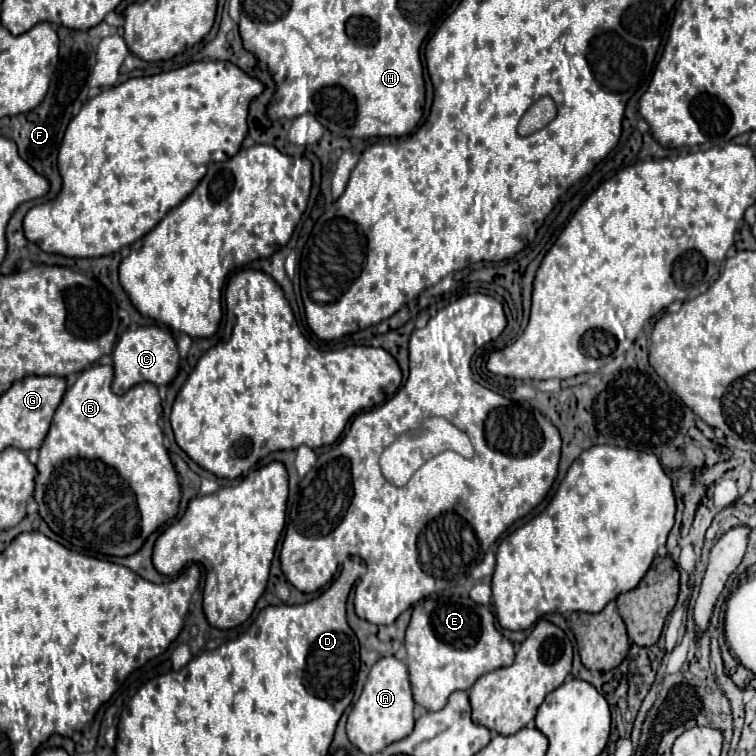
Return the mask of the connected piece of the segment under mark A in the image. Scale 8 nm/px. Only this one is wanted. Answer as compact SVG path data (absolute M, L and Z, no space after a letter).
M382 657L370 669L362 695L348 715L346 723L348 739L362 753L374 755L384 751L384 745L400 741L400 737L408 737L408 733L412 733L412 725L414 725L414 697L408 681L408 669L396 657Z

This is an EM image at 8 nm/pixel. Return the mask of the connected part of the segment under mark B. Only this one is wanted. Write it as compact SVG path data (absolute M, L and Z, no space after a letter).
M94 365L90 369L86 369L72 387L68 387L54 419L52 419L52 425L50 425L50 431L44 439L44 445L40 447L40 459L36 463L36 469L38 469L38 477L36 477L36 493L34 493L34 499L38 503L38 509L40 509L40 517L48 523L48 527L58 535L60 543L76 553L84 553L88 557L128 557L128 555L134 555L142 549L142 545L146 543L146 539L158 529L162 527L166 521L170 521L172 517L176 517L178 513L178 505L180 505L180 483L178 483L178 477L176 477L176 471L174 471L174 465L170 461L170 455L168 451L164 449L164 435L162 435L162 429L158 425L158 419L160 419L160 395L158 395L158 389L156 385L152 383L142 383L142 385L136 385L132 387L130 391L126 391L122 397L114 395L112 389L112 369L110 365Z

